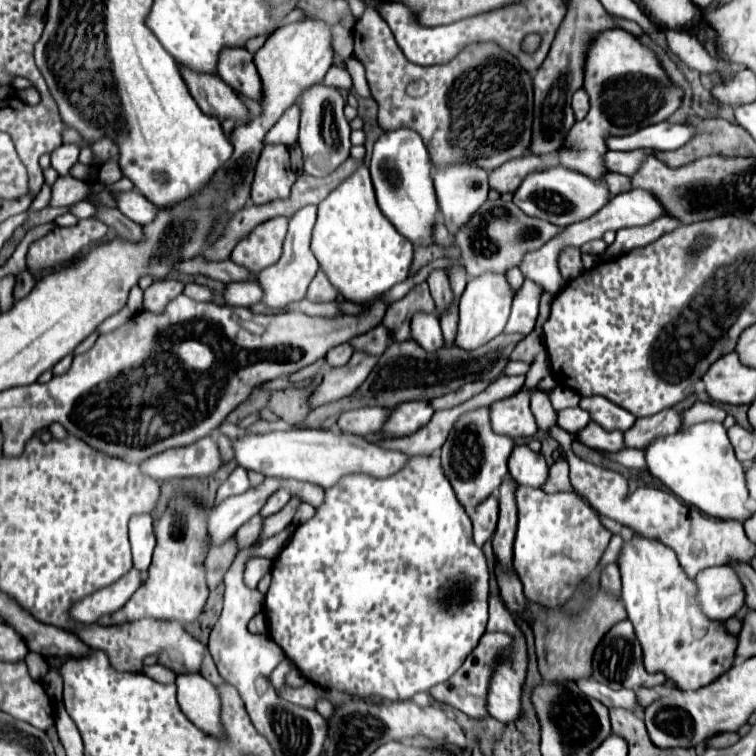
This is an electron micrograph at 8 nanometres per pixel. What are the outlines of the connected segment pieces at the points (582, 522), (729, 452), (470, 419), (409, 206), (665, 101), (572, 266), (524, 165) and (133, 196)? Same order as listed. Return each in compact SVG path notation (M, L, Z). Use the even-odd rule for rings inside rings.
M519 486L515 500L519 524L513 546L513 566L531 602L557 608L575 594L577 584L595 568L609 544L609 530L601 526L599 514L577 492L547 494Z
M701 422L673 436L659 436L645 448L649 472L659 478L673 494L703 514L723 520L747 520L747 488L741 462L737 462L727 430L721 422Z
M483 406L471 412L465 412L457 418L455 426L449 432L447 442L441 450L441 464L443 472L449 478L459 502L471 512L479 502L483 502L507 474L507 460L513 452L513 438L505 434L497 434L491 428L491 408Z
M411 128L383 132L373 146L369 172L379 208L391 224L413 244L431 244L431 228L439 208L431 180L431 158L421 136Z
M621 28L603 30L591 40L585 60L583 88L591 102L589 114L569 130L557 158L565 168L583 172L595 180L605 174L601 156L607 150L607 136L625 136L649 124L663 122L679 108L681 102L681 90L671 84L655 54L631 32L623 32Z
M565 248L561 252L561 256L559 256L559 270L561 270L561 276L565 280L573 280L575 276L581 274L583 264L581 264L579 248Z
M531 154L519 156L501 164L497 170L493 170L489 174L489 186L499 192L515 192L521 180L525 180L525 176L533 172L549 170L549 166L555 166L555 164L551 164L551 160L543 156L531 156Z
M129 190L129 192L121 192L119 198L117 198L117 208L129 216L133 222L145 226L145 224L151 224L157 216L157 206L151 204L143 194L135 192L135 190Z

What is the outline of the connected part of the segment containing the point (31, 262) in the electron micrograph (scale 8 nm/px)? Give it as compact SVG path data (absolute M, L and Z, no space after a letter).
M97 218L79 220L77 226L71 228L53 228L47 236L39 238L29 246L27 254L27 268L49 268L57 262L71 260L77 250L105 238L107 224Z

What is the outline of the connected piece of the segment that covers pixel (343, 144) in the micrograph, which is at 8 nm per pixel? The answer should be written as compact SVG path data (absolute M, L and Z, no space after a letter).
M313 84L309 86L301 98L299 98L299 108L301 108L301 128L299 128L299 146L303 150L303 160L305 160L305 172L311 176L327 176L331 174L345 158L349 158L351 142L349 142L349 122L343 116L343 106L345 98L335 86L325 86L325 84Z

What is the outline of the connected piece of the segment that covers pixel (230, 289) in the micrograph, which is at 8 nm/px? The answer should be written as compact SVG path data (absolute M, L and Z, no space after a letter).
M245 280L237 284L229 284L223 292L227 304L231 306L253 306L257 300L261 300L261 288L257 280Z

